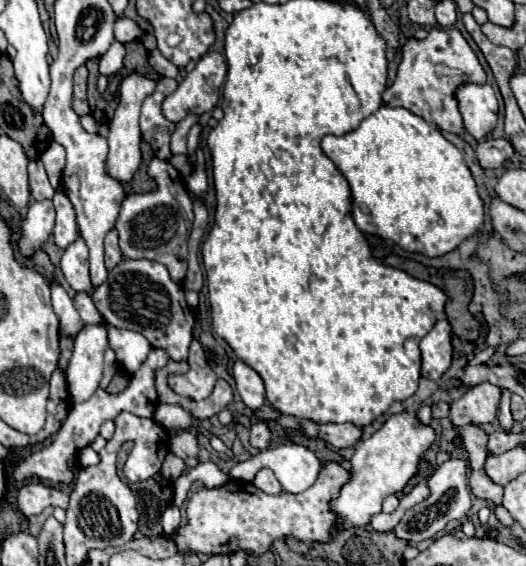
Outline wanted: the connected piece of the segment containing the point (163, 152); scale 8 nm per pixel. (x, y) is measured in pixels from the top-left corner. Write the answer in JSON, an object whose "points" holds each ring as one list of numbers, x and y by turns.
{"points":[[162,77,156,83,156,89,152,95,148,95,142,103,142,115,140,115,140,127,142,127,142,139,152,147,154,155,158,159,170,159,170,137,174,133,174,123,168,121,162,115,162,101,166,95,176,91,178,83,174,79]]}

